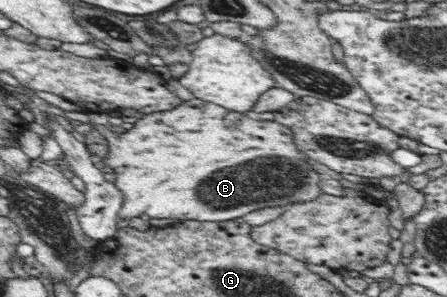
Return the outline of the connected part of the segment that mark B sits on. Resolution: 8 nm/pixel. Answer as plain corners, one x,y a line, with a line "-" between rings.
194,98
167,111
140,115
134,126
122,134
111,132
108,127
109,124
93,125
107,138
109,155
102,162
113,168
115,187
123,196
119,221
141,218
142,215
155,219
213,223
241,220
247,213
265,207
286,207
293,203
315,201
321,193
319,184
324,176
305,162
307,157
294,145
293,131
275,120
259,120
250,113
229,111
214,103

